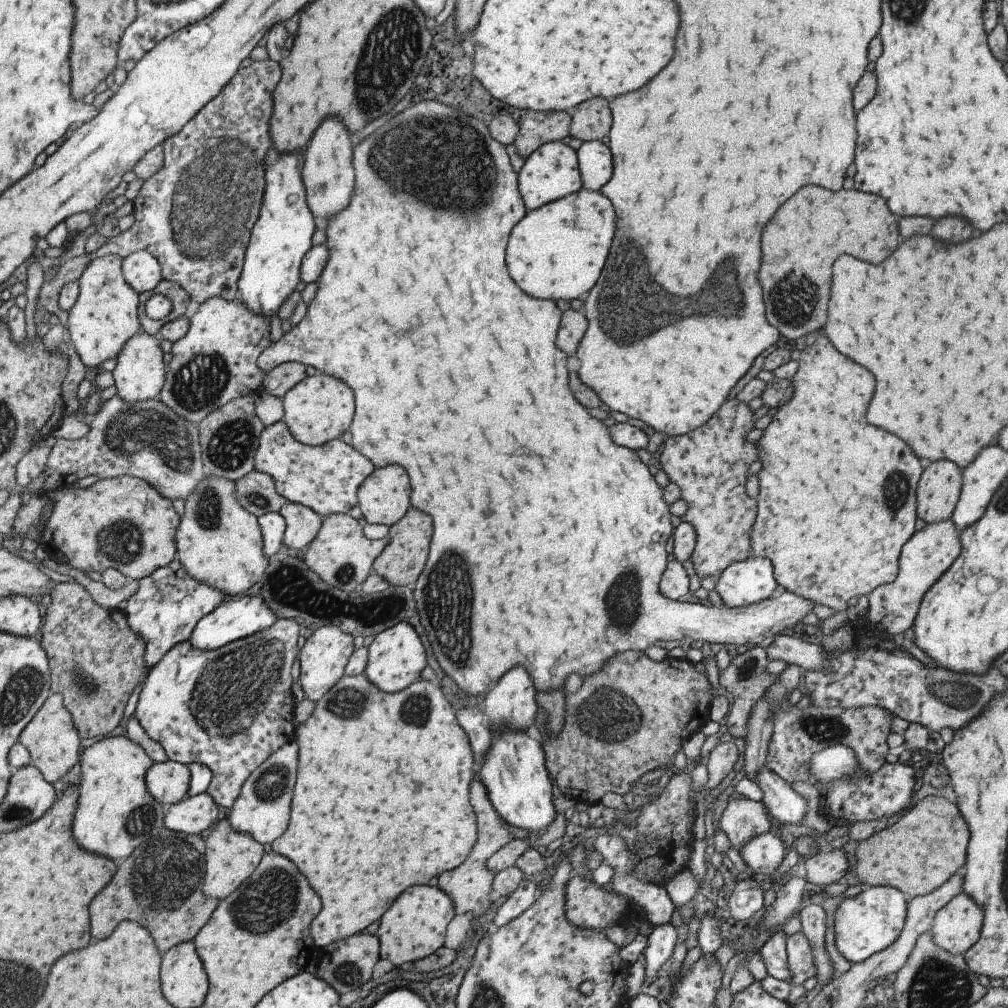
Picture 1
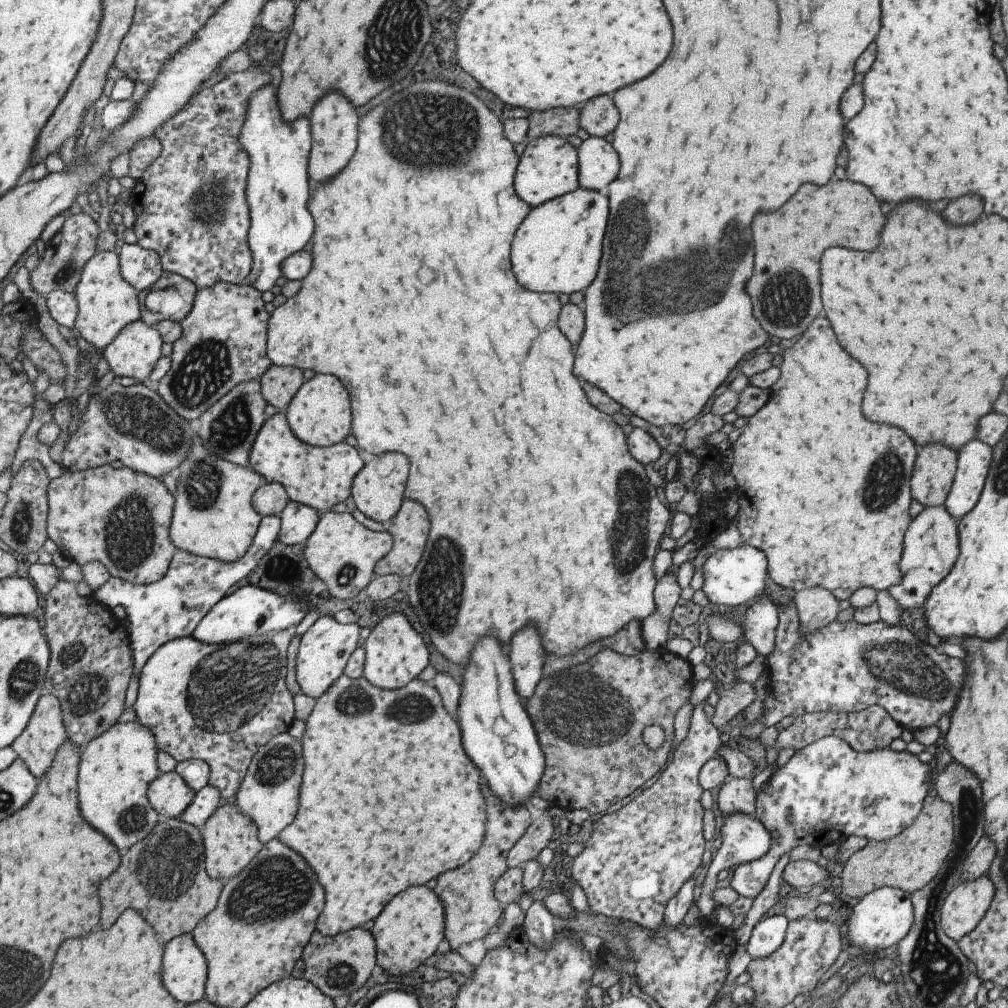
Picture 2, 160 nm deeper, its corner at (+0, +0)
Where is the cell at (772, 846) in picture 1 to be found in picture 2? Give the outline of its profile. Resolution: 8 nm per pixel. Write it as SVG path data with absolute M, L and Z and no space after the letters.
M734 812L722 816L722 824L719 828L719 836L722 837L722 845L713 852L712 861L709 863L704 880L702 881L701 892L695 901L699 914L702 918L710 914L713 909L714 900L711 898L715 890L713 880L716 882L716 877L721 869L731 870L738 864L752 861L759 858L767 849L770 843L770 836L763 828L760 822L748 815L747 813Z

